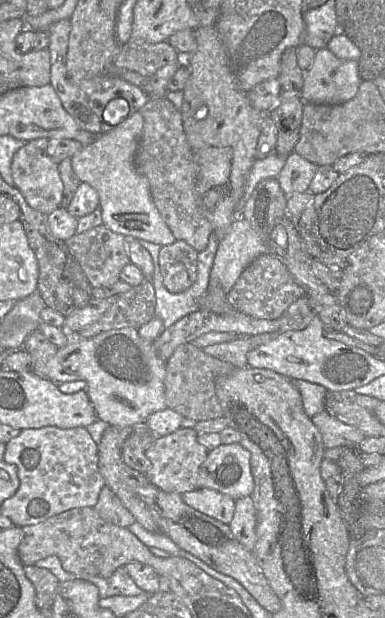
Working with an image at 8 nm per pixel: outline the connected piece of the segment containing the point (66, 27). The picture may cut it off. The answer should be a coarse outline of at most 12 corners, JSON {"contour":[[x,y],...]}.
{"contour":[[70,19],[51,25],[50,85],[80,129],[111,130],[103,117],[115,98],[128,116],[150,97],[118,74],[70,80]]}

